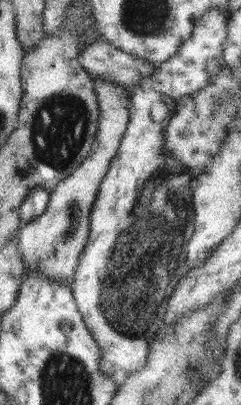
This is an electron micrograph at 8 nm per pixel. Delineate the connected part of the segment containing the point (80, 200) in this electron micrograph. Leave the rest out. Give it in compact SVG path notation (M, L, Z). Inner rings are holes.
M100 77L93 81L100 113L93 147L81 165L49 191L49 201L43 213L21 225L17 240L25 274L39 274L56 282L71 283L79 263L79 254L87 243L92 205L125 133L131 107L131 95L123 85Z

